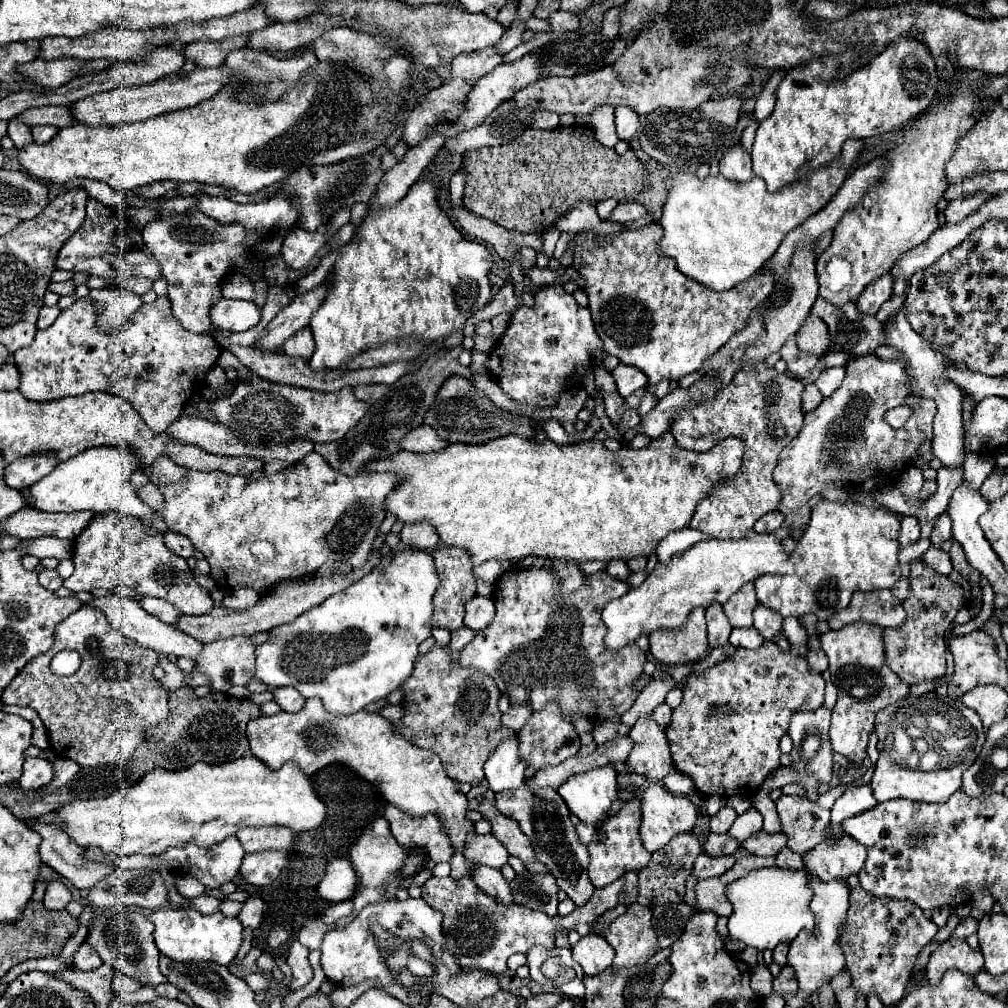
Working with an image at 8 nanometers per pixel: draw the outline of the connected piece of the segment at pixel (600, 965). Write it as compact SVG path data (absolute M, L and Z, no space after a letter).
M589 933L573 947L573 959L583 967L585 975L599 975L613 963L613 947L599 933Z

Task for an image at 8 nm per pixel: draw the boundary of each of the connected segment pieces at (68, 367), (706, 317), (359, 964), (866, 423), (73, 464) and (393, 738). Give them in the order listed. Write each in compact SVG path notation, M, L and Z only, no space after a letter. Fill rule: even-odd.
M91 297L77 299L69 309L61 311L49 329L37 331L33 343L25 349L15 351L15 365L21 375L19 391L31 401L55 401L71 395L85 395L91 391L103 391L123 397L135 407L155 433L165 433L169 423L177 419L183 407L191 401L195 393L203 389L205 373L217 363L221 355L221 345L211 335L197 335L185 331L171 313L171 303L167 297L157 297L149 305L141 305L135 315L119 329L117 335L107 335L95 327L97 311Z
M655 223L635 231L621 231L613 235L607 245L601 247L597 245L601 237L595 235L589 237L583 245L575 247L573 259L575 265L585 261L585 265L579 267L579 273L587 281L585 291L589 297L589 309L595 323L595 331L603 341L603 349L609 355L619 357L621 363L641 369L651 385L659 383L661 379L677 381L683 375L697 371L707 357L711 357L739 329L745 327L749 313L771 293L775 285L773 273L761 269L757 271L757 275L753 275L753 279L749 279L749 283L741 283L741 287L733 287L721 293L713 291L711 287L705 287L695 279L689 279L687 275L679 273L673 259L667 259L657 253L657 243L661 241L661 235L661 227Z
M393 899L389 903L365 907L343 929L331 929L321 945L321 967L325 975L337 985L351 987L371 979L379 983L379 989L413 1007L429 997L433 989L447 981L451 975L461 971L455 961L451 961L451 965L441 961L443 943L445 939L441 933L441 913L433 911L423 899ZM419 941L431 951L431 959L421 961L419 971L411 975L407 973L407 959L413 955L413 947L417 947L415 943Z
M865 355L861 359L851 359L847 365L847 375L843 385L823 403L813 409L811 413L805 415L803 429L799 435L781 451L779 463L773 471L773 479L779 485L783 499L779 505L779 511L785 515L785 525L789 525L793 531L799 527L807 527L809 523L809 499L829 487L845 487L845 489L857 489L857 491L871 491L875 487L887 487L895 485L901 477L891 477L891 475L901 475L909 465L911 459L917 457L917 447L925 441L931 439L933 435L933 417L937 405L933 399L917 395L909 387L909 375L905 375L905 363L899 361L883 361L877 355ZM907 397L917 397L919 403L913 407L911 417L901 429L893 429L885 421L885 413L889 409L895 409L899 405L905 405Z
M91 447L89 451L81 451L81 455L75 455L73 459L67 459L65 463L59 463L53 473L43 477L39 483L29 487L29 493L33 497L33 507L49 513L71 513L71 511L119 511L133 517L151 517L155 529L159 533L165 533L165 523L157 519L157 515L137 497L135 487L131 485L131 473L137 471L141 465L137 463L137 457L133 451L123 447Z
M307 699L299 713L281 711L277 715L251 721L247 725L247 739L251 753L271 769L295 763L305 775L313 775L331 763L341 763L351 767L365 781L373 783L379 793L399 809L419 817L439 813L443 817L443 829L455 849L451 857L451 877L469 875L471 863L463 857L465 837L473 831L473 823L465 819L467 797L461 791L457 793L453 781L441 767L439 757L429 749L417 749L397 735L389 719L369 711L333 715L323 709L319 699Z

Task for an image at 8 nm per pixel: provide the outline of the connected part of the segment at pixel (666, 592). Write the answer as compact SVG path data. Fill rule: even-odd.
M755 535L753 539L735 541L707 539L695 543L687 551L673 555L667 565L659 563L639 587L613 599L603 609L603 623L609 631L605 645L617 651L639 635L649 635L655 629L679 629L695 607L709 607L711 603L723 605L745 583L765 573L793 573L791 557L773 535Z

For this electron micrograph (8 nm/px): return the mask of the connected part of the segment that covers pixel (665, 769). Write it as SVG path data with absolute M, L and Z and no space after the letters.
M639 717L629 737L635 741L635 747L627 757L627 765L635 773L649 779L663 779L675 771L665 731L651 717Z

